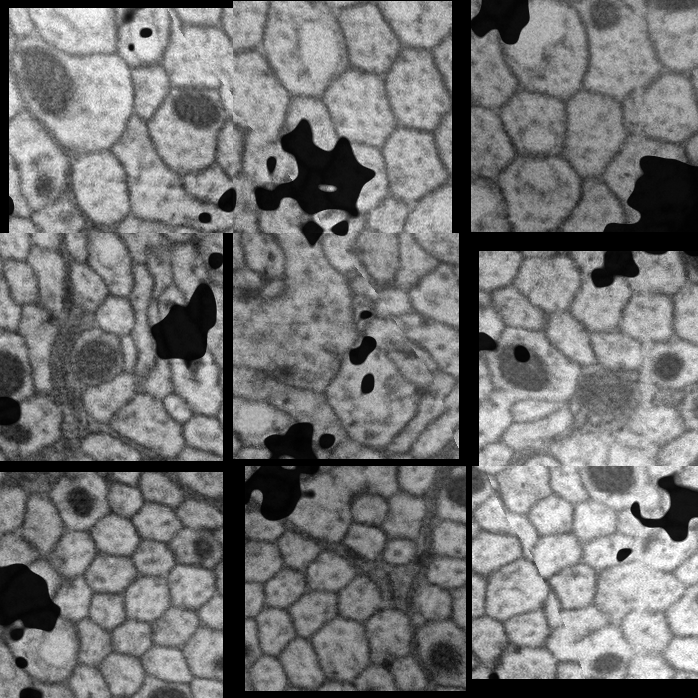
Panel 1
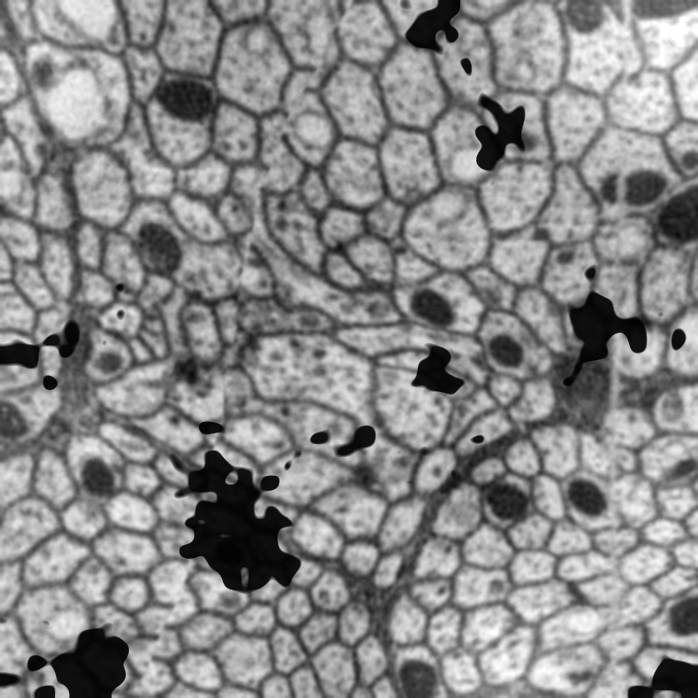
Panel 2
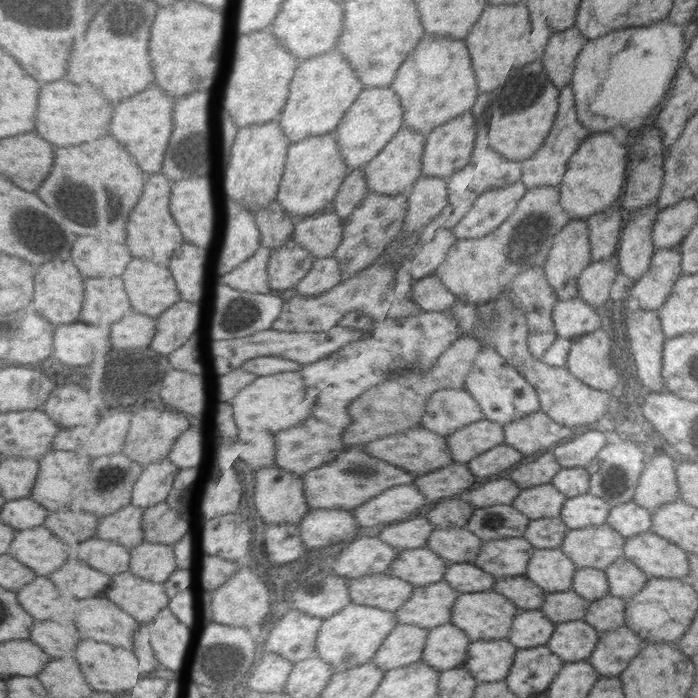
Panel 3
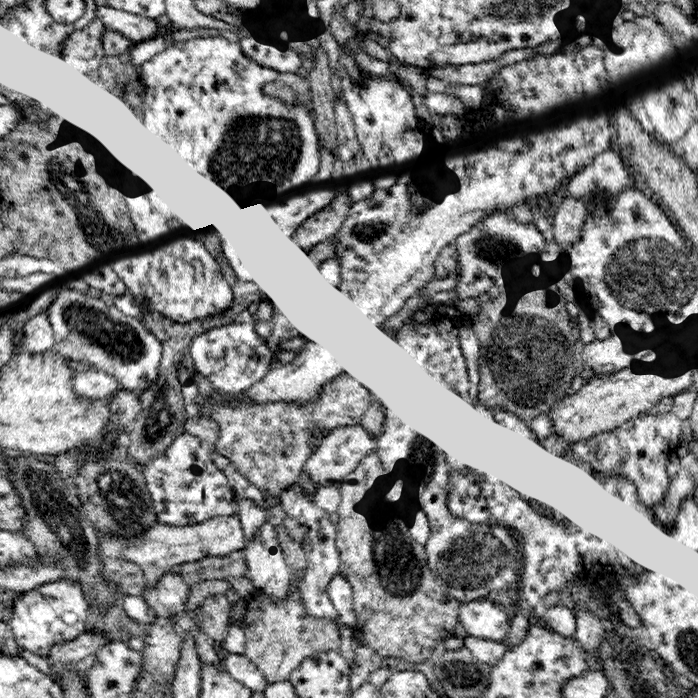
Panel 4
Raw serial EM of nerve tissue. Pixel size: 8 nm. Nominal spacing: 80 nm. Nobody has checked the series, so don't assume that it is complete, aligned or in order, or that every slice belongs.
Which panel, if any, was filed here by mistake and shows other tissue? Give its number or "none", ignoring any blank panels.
4

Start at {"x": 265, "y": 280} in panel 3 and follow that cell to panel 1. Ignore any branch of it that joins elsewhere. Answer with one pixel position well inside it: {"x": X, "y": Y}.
{"x": 413, "y": 263}

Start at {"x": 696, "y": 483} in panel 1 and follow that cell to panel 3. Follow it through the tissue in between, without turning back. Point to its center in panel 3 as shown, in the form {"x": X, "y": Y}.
{"x": 16, "y": 476}

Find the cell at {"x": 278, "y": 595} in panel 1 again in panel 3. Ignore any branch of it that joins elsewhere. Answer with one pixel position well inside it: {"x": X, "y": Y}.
{"x": 419, "y": 565}

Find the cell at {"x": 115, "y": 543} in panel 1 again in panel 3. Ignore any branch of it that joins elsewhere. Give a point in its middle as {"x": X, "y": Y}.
{"x": 588, "y": 511}

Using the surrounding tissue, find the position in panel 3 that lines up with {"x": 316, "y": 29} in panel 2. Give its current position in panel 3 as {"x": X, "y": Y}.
{"x": 367, "y": 47}

